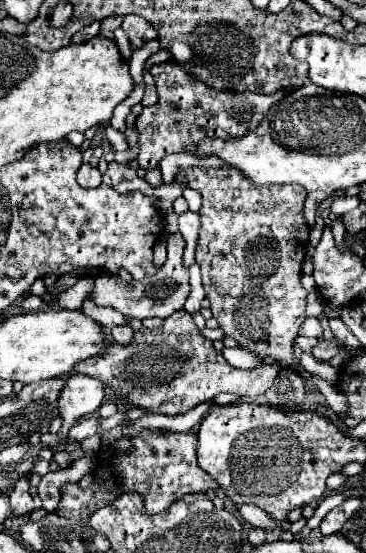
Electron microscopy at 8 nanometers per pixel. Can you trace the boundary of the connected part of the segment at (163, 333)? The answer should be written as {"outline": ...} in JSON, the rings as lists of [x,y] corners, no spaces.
{"outline":[[[178,310],[166,318],[160,328],[142,328],[136,332],[132,344],[110,344],[98,358],[80,362],[76,372],[104,380],[118,400],[128,400],[134,406],[146,408],[148,412],[180,414],[214,398],[220,392],[258,398],[274,384],[280,366],[263,363],[247,370],[232,368],[224,356],[214,350],[212,342],[202,338],[192,316],[184,310]]]}

